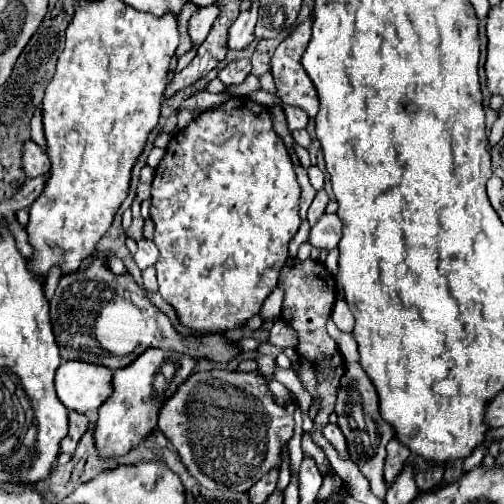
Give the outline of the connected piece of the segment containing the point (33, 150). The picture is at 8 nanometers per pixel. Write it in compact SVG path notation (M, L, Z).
M26 141L24 143L24 171L26 177L38 177L50 171L50 159L48 155L34 143L34 141Z

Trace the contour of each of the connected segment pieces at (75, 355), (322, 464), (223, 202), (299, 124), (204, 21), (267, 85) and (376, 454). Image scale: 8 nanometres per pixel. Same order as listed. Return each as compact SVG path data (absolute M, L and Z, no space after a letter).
M96 253L96 255L98 255L98 259L94 261L94 265L90 265L88 269L78 271L78 273L64 275L60 279L56 293L50 301L50 319L52 319L54 337L60 347L60 357L64 361L68 361L68 359L86 361L86 363L104 365L104 367L116 371L116 369L132 363L136 357L132 353L126 357L112 357L110 353L104 353L104 349L100 349L100 341L96 341L92 337L92 325L96 325L96 317L100 317L100 309L104 309L104 305L108 305L108 301L114 297L128 299L140 309L154 307L154 305L150 303L146 293L136 285L136 281L132 277L108 277L108 267L104 265L100 253Z
M308 433L302 439L302 451L304 451L304 455L308 455L308 457L312 457L316 461L316 465L318 465L318 469L320 469L322 475L326 475L326 473L328 475L336 475L334 469L332 469L332 465L330 465L330 461L328 461L328 457L326 457L326 453L324 453L324 449L320 445L316 445L310 439Z
M232 97L204 111L170 139L152 181L150 217L156 225L154 243L160 249L158 291L176 309L182 325L196 333L224 333L244 325L260 311L264 299L278 285L280 269L288 259L288 243L300 227L298 199L294 165L284 141L274 131L268 105L250 97Z
M284 105L284 111L286 111L287 125L290 131L296 131L296 129L304 129L304 127L306 127L308 115L306 115L302 109Z
M216 5L202 7L202 9L198 9L198 11L192 15L190 25L188 25L188 33L194 37L194 41L196 41L196 49L200 47L204 35L208 35L208 31L210 31L210 27L212 27L212 23L214 23L216 17L218 17L218 9L216 9Z
M266 72L264 75L259 77L259 82L261 85L261 89L264 91L272 94L275 97L275 105L280 106L282 105L282 100L279 98L274 82L274 78L271 72Z
M348 363L346 373L340 381L340 393L336 401L336 415L338 415L338 427L342 429L350 457L362 471L362 475L370 481L372 493L384 501L386 497L386 481L384 481L384 459L386 459L386 445L390 439L394 439L394 427L388 425L380 417L380 407L378 407L378 395L376 389L370 381L370 377L364 373L360 363Z

